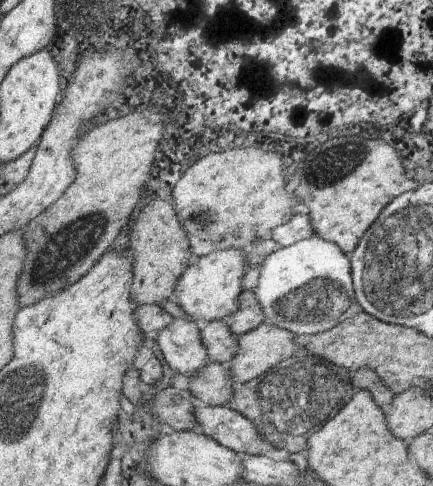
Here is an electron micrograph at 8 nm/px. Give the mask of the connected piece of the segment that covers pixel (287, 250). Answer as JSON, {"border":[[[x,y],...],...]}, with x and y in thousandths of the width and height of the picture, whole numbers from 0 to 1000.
{"border":[[[723,486],[674,506],[647,510],[626,521],[610,543],[600,543],[596,588],[584,593],[596,626],[610,638],[612,663],[667,677],[679,687],[758,683],[804,658],[834,638],[831,617],[822,617],[820,570],[813,568],[813,527],[799,527],[783,504],[746,488]]]}

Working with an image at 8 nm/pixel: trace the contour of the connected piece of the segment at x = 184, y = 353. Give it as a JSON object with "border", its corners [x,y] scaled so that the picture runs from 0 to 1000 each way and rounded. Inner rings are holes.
{"border":[[[404,654],[344,702],[360,702],[381,743],[409,767],[448,778],[487,743],[480,720],[462,704],[462,677],[453,660]]]}

